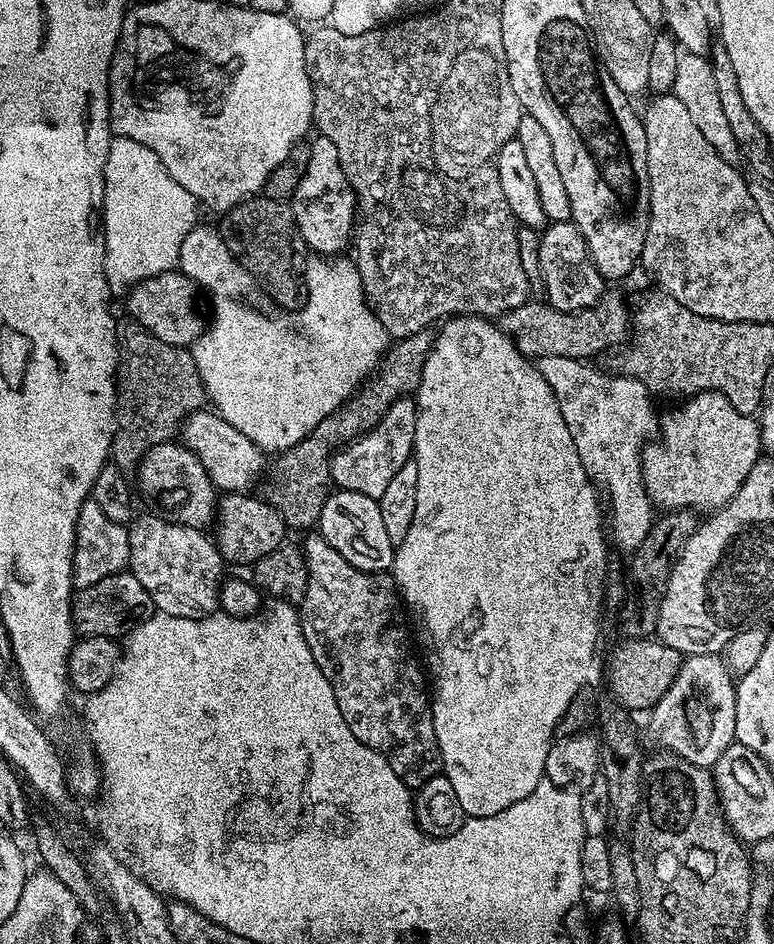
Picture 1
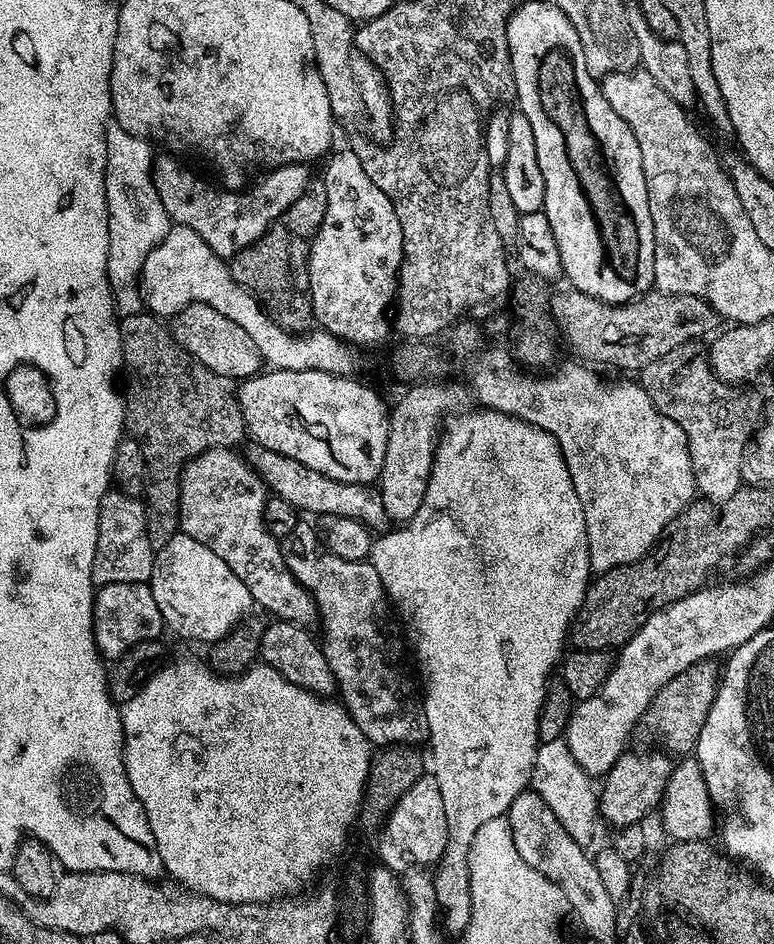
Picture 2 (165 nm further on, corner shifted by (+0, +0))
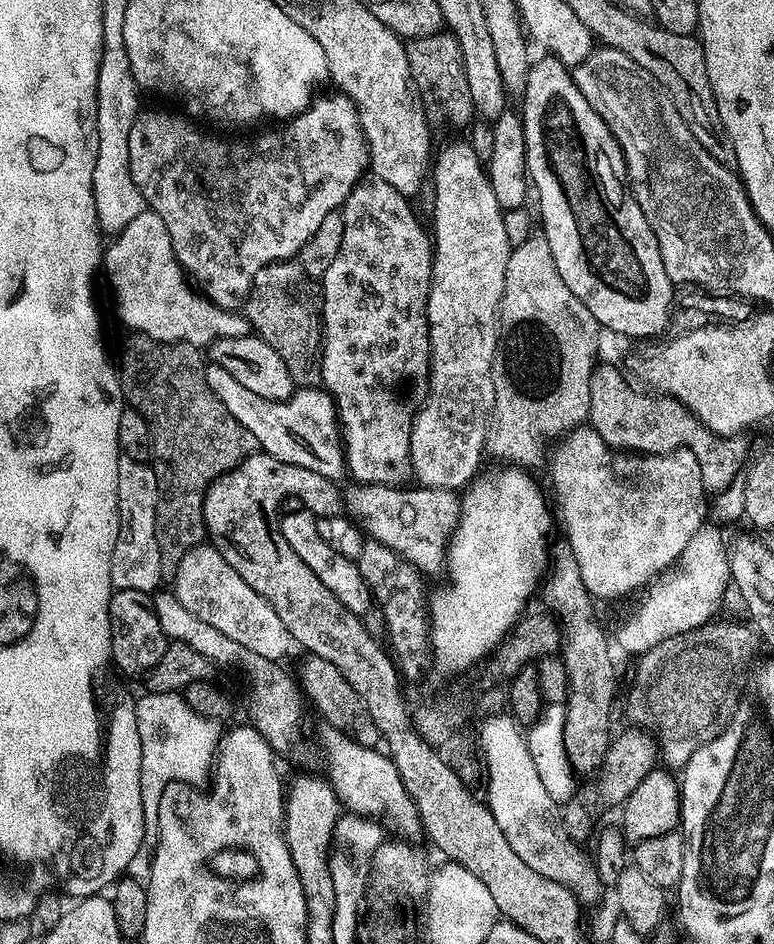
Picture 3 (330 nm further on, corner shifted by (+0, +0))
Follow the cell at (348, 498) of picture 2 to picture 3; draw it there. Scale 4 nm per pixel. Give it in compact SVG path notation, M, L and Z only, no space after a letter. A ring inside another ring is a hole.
M353 483L351 487L343 489L342 508L357 520L353 521L365 537L388 547L425 577L445 571L448 541L460 517L461 497L455 491L388 484Z

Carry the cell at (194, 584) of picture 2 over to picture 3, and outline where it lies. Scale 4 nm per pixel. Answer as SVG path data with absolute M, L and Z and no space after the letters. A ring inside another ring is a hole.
M205 542L188 551L186 558L178 562L174 579L178 602L186 606L190 614L234 638L234 642L246 646L246 650L254 650L254 654L262 654L262 658L280 662L285 659L283 656L287 654L288 647L293 647L292 636L286 626L282 626L282 618L274 614L274 606L270 606L262 594L255 592L211 543Z

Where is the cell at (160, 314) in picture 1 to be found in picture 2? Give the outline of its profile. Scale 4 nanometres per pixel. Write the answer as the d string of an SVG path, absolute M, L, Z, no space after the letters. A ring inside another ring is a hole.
M188 304L176 316L171 317L170 327L178 346L182 346L191 356L198 358L202 366L214 370L214 374L229 382L243 382L249 376L261 371L262 361L258 346L254 346L250 334L238 326L238 322L226 318L226 314L214 310L214 306Z

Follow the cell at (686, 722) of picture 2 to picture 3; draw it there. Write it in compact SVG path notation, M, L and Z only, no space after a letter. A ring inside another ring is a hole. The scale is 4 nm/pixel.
M626 728L626 731L616 735L609 743L606 758L603 759L603 766L596 774L598 779L594 785L581 785L573 793L561 809L561 825L565 835L569 839L583 840L589 836L596 820L604 810L614 806L621 807L646 774L652 772L658 760L658 749L651 735L643 730Z

